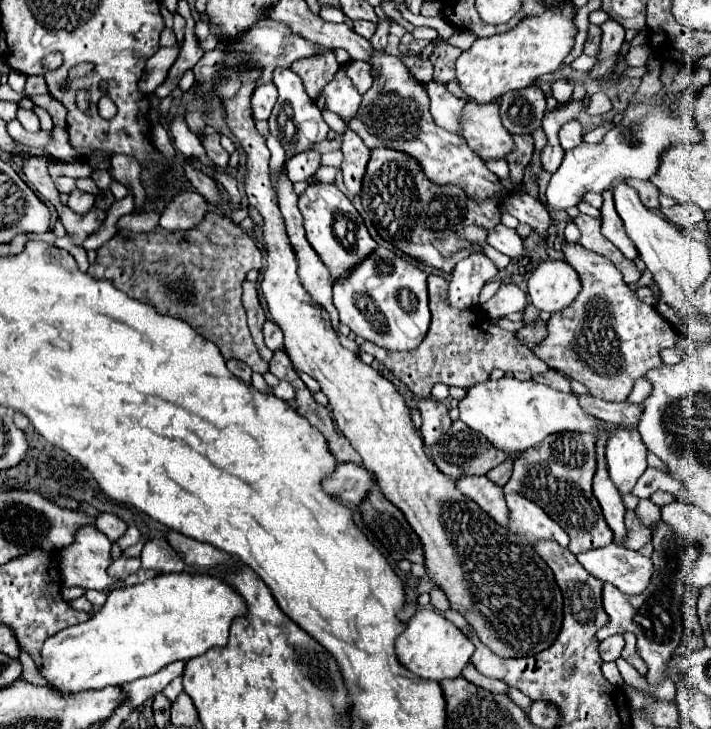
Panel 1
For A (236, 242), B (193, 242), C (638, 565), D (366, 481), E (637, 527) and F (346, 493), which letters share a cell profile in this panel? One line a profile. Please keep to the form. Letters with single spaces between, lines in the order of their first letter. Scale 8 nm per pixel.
A B
C
D F
E

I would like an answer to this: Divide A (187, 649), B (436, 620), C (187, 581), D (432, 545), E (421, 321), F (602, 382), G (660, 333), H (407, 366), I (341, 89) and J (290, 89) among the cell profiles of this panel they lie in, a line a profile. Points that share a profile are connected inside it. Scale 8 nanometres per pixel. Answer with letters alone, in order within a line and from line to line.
A C
B
D
E
F G
H
I
J

